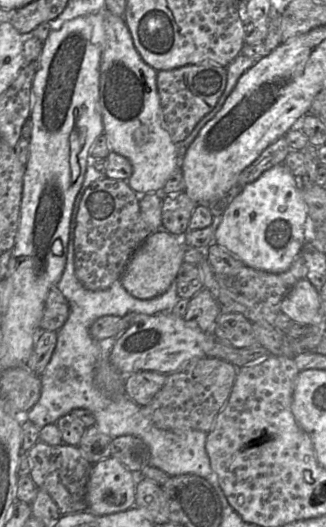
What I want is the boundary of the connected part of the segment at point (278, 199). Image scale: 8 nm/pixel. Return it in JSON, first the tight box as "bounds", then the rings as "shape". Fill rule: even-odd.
{"bounds":[216,163,307,274],"shape":[[[284,163],[264,171],[229,202],[218,219],[216,244],[251,268],[274,274],[285,272],[305,243],[307,210],[302,188],[302,178],[294,177]]]}

